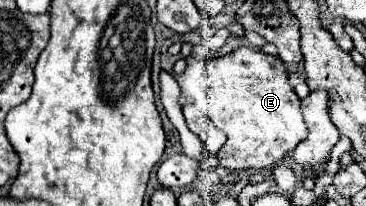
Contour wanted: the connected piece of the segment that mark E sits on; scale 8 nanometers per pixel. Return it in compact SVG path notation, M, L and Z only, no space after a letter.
M239 47L229 55L207 61L200 66L204 70L198 70L201 68L198 68L198 61L195 58L189 57L184 73L173 75L181 90L179 104L181 110L185 105L195 105L205 117L213 121L217 129L227 133L227 141L217 153L219 165L231 171L263 171L267 167L281 163L283 157L291 153L299 145L299 141L307 137L307 125L301 115L301 99L289 85L287 67L279 57L267 55L261 49Z

